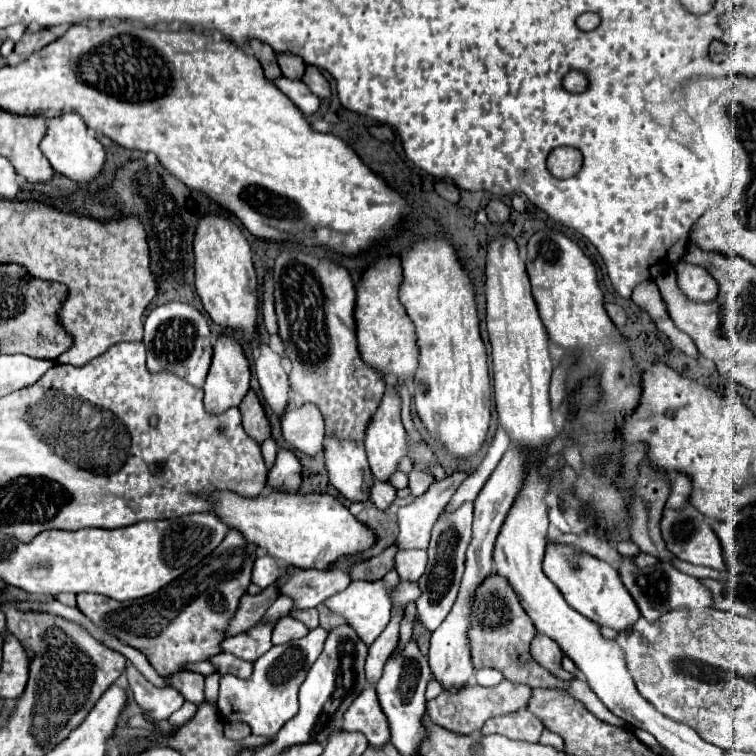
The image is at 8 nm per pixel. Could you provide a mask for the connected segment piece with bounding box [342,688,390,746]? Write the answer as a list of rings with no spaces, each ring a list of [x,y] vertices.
[[[374,688],[364,690],[354,700],[354,704],[346,710],[342,728],[366,734],[370,746],[382,746],[390,742],[390,726],[386,724],[386,716],[382,716],[382,708],[378,708],[378,696]]]

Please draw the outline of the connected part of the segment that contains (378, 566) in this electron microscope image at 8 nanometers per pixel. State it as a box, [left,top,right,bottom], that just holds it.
[352,546,398,582]

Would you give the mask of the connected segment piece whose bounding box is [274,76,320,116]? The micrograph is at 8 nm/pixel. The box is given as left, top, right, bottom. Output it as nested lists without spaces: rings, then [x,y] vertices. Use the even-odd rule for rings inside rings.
[[[282,76],[282,78],[276,78],[274,84],[278,86],[280,92],[284,92],[302,110],[302,114],[308,116],[308,114],[314,114],[318,110],[318,106],[320,106],[318,96],[314,96],[306,88],[306,84],[302,84],[300,80],[290,80],[290,78]]]

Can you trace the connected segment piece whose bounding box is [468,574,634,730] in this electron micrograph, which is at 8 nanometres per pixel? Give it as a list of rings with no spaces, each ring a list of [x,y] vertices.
[[[490,574],[486,580],[482,580],[482,584],[478,584],[478,588],[472,592],[472,612],[470,612],[470,628],[468,628],[468,642],[470,642],[470,656],[472,656],[472,664],[476,670],[480,668],[496,668],[502,672],[502,676],[510,682],[520,682],[520,684],[530,684],[532,688],[566,688],[576,700],[582,700],[582,704],[602,722],[614,724],[614,726],[626,726],[630,730],[634,730],[634,726],[630,726],[628,722],[624,722],[622,718],[618,718],[616,714],[612,714],[602,702],[600,698],[590,690],[590,686],[586,684],[586,680],[578,678],[578,680],[558,680],[556,676],[552,676],[546,668],[542,668],[530,654],[530,642],[536,636],[536,628],[530,620],[530,616],[526,616],[526,612],[522,610],[522,604],[514,592],[514,588],[508,584],[508,580],[500,574]]]

